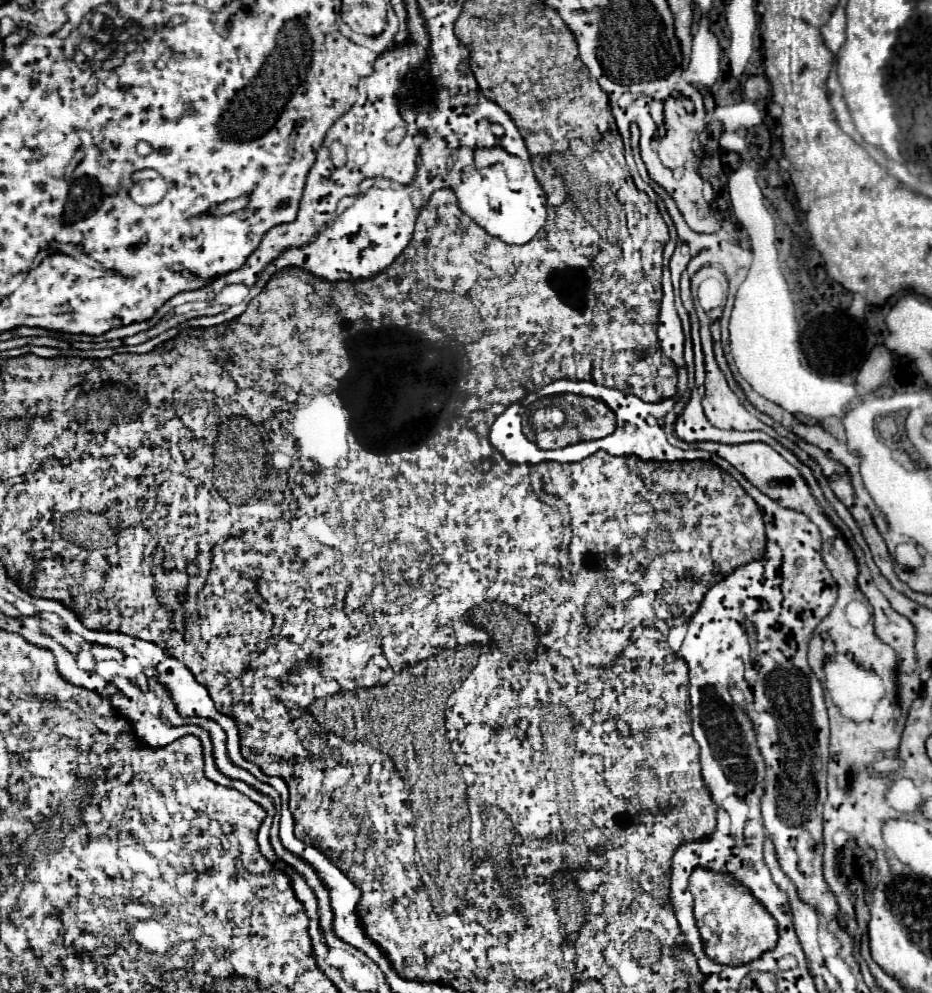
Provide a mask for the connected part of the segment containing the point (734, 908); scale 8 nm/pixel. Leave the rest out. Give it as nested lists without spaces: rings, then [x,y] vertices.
[[[695,869],[689,879],[689,891],[695,903],[693,911],[703,949],[711,961],[721,965],[745,965],[777,945],[777,927],[773,917],[769,917],[769,913],[761,909],[761,903],[727,873]]]

